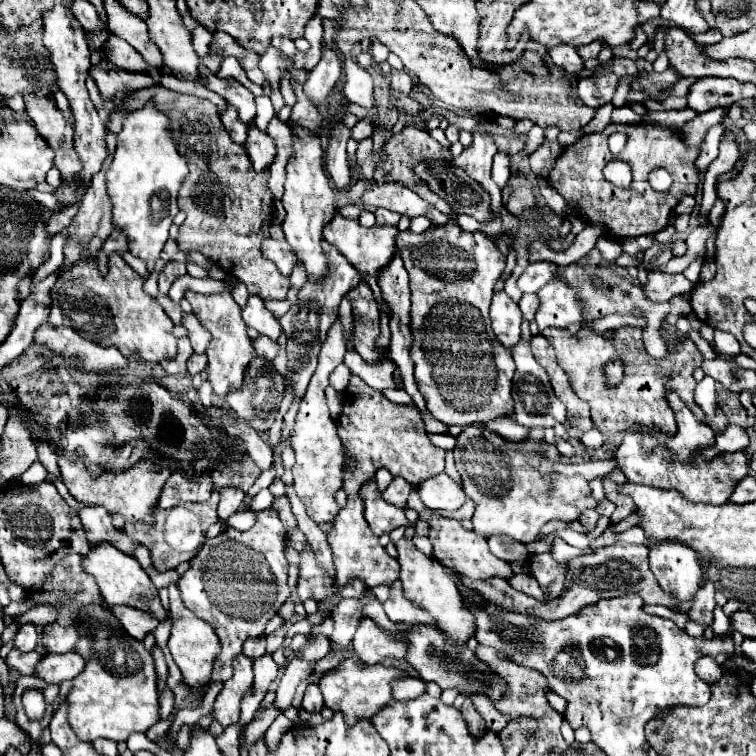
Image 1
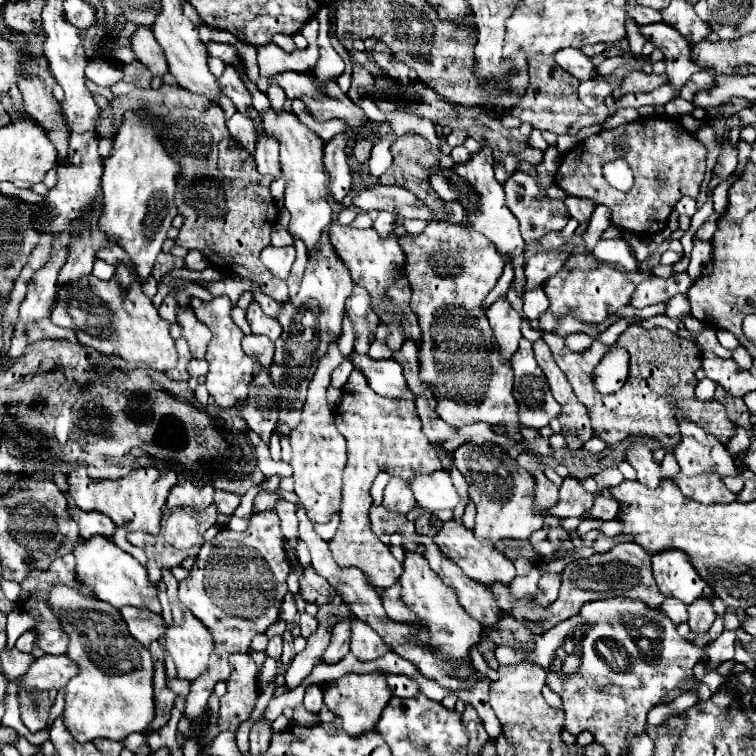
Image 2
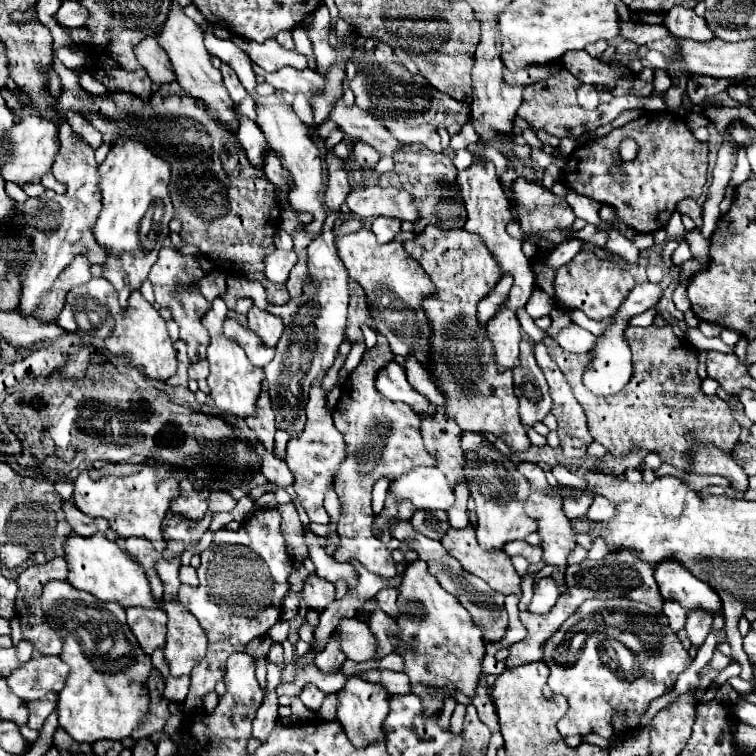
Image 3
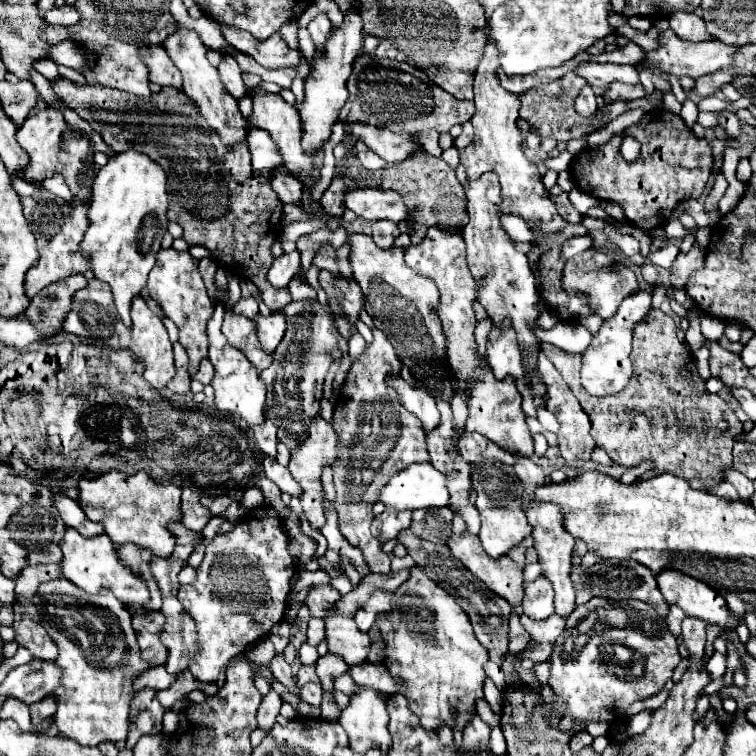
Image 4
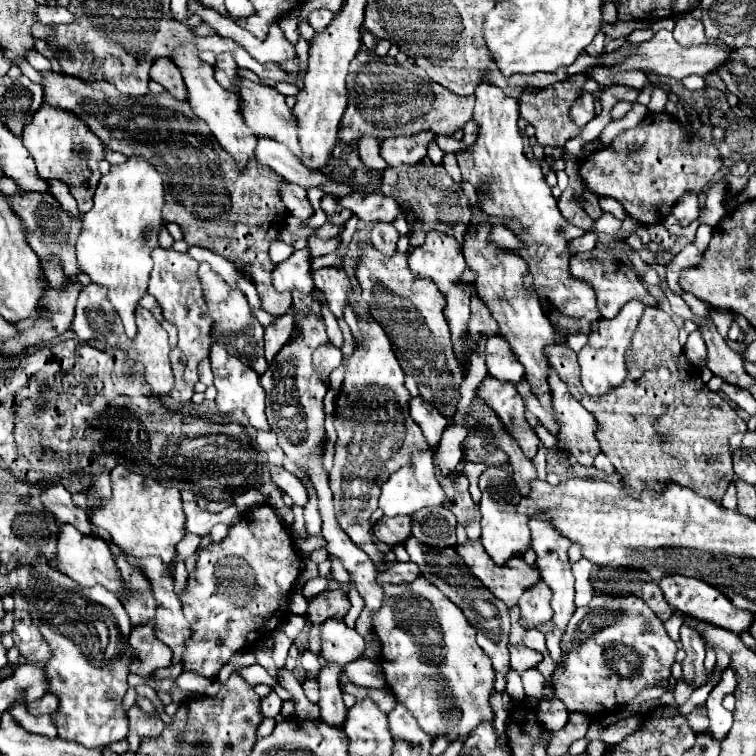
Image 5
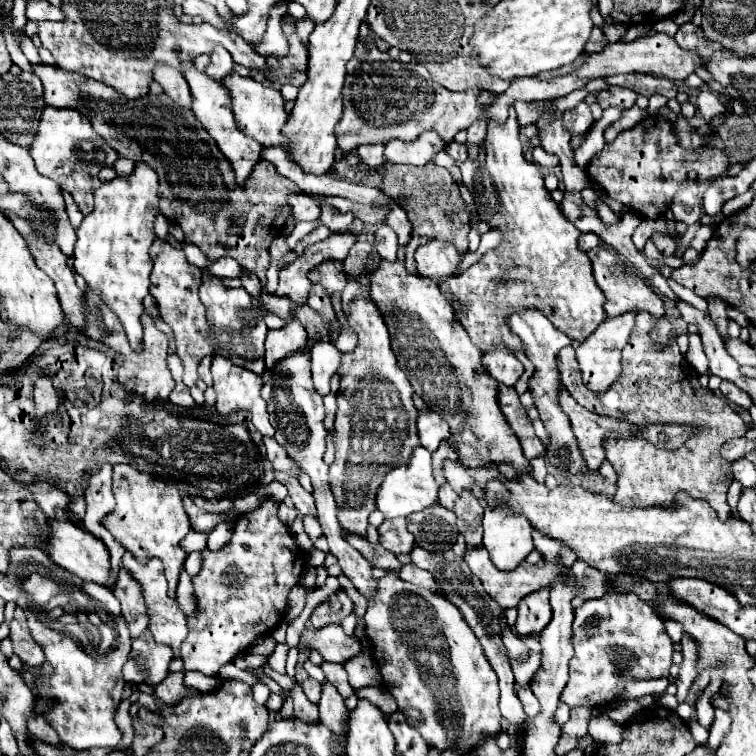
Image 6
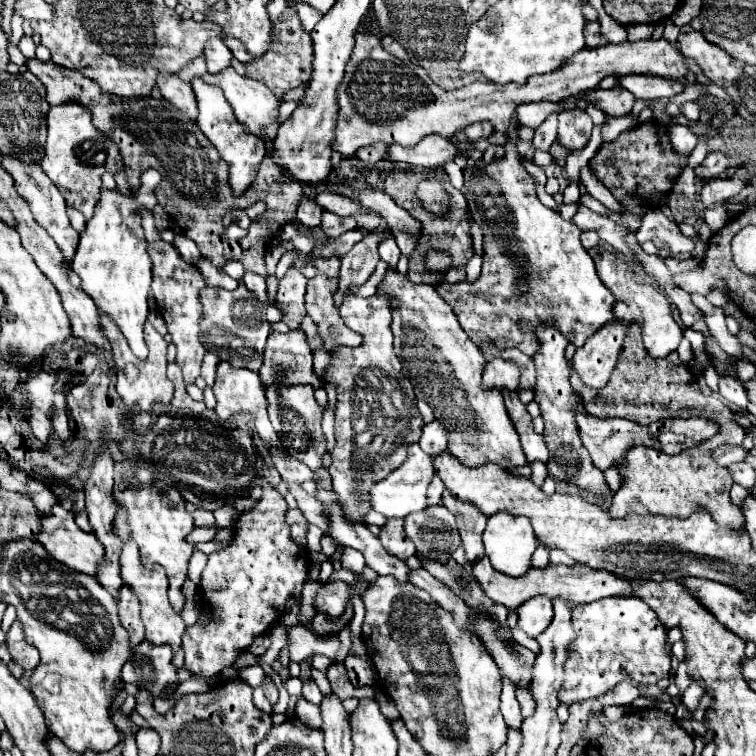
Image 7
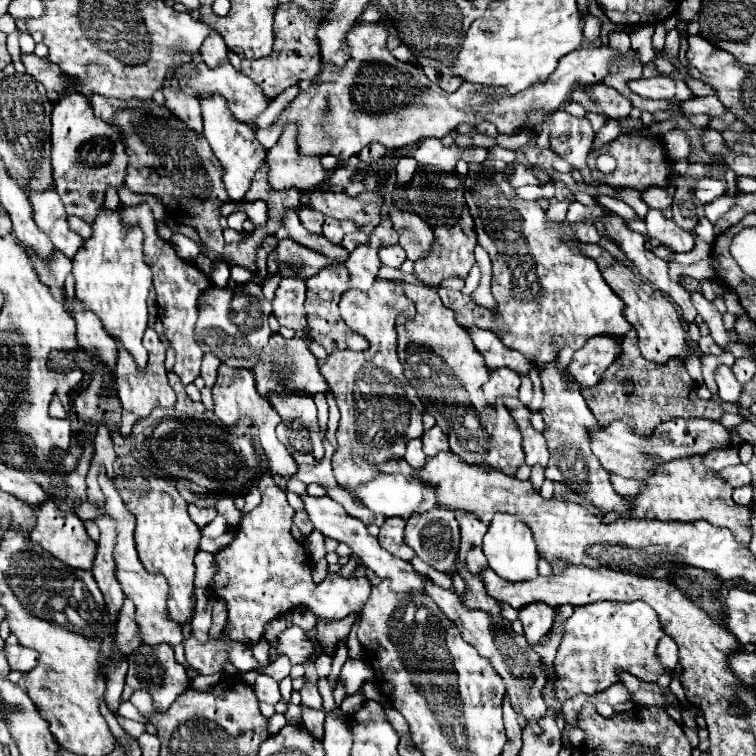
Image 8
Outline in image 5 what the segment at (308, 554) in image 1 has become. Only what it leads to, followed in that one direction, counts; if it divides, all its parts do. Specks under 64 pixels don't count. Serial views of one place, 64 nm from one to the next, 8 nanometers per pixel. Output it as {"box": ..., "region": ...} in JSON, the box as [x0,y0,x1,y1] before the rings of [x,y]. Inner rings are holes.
{"box":[308,590,348,622],"region":[[[324,590],[308,600],[308,620],[324,622],[328,618],[344,618],[348,608],[348,596],[342,590]]]}

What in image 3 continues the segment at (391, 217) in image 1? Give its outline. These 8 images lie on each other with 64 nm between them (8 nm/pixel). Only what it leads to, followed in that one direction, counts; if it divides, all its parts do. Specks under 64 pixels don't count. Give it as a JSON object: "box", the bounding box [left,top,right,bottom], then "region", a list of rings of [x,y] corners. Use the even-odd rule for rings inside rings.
{"box":[372,216,400,244],"region":[[[378,216],[374,222],[372,222],[372,232],[376,234],[376,238],[384,244],[384,242],[390,242],[398,232],[400,232],[400,220],[396,218],[388,218],[388,216]]]}

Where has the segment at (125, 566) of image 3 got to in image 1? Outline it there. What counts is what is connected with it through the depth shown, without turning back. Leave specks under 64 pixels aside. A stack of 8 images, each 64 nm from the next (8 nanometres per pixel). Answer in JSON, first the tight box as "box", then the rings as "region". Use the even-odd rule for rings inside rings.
{"box":[82,544,168,622],"region":[[[100,544],[100,546],[94,546],[92,552],[88,552],[88,556],[82,558],[82,568],[96,578],[96,582],[100,586],[100,594],[102,594],[102,598],[104,598],[104,602],[108,606],[126,604],[126,606],[138,608],[142,612],[150,612],[160,622],[168,620],[168,612],[160,604],[160,598],[156,594],[154,596],[146,596],[146,588],[154,588],[154,584],[152,584],[150,576],[144,572],[144,568],[138,564],[136,558],[120,552],[112,544]]]}

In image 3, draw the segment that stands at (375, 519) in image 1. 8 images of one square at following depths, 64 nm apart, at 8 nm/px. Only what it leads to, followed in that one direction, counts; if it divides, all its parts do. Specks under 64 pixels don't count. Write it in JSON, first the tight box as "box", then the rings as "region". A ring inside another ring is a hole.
{"box":[390,520,508,642],"region":[[[390,520],[390,532],[394,538],[398,540],[406,540],[406,542],[412,542],[412,548],[418,552],[418,558],[422,558],[426,564],[428,564],[428,570],[438,578],[438,582],[452,594],[458,594],[458,602],[470,612],[472,620],[476,626],[480,626],[482,630],[482,636],[484,640],[490,640],[490,642],[496,642],[496,640],[502,640],[504,638],[504,630],[508,626],[508,614],[504,610],[504,594],[500,592],[494,592],[484,580],[464,572],[458,564],[458,560],[454,560],[452,556],[448,556],[442,548],[442,544],[438,540],[430,540],[430,538],[424,538],[420,536],[418,532],[414,532],[410,520]]]}

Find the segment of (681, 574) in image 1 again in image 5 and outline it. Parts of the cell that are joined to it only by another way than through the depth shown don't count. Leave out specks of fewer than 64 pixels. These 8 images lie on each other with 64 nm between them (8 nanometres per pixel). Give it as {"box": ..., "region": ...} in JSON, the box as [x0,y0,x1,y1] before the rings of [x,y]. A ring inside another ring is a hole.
{"box":[660,574,754,634],"region":[[[670,574],[670,576],[664,576],[660,580],[660,590],[662,590],[666,602],[674,610],[682,612],[684,616],[692,616],[698,622],[708,622],[708,624],[714,624],[718,628],[724,628],[724,630],[740,634],[740,632],[748,630],[752,620],[754,620],[752,612],[738,610],[736,606],[732,606],[732,602],[720,590],[716,590],[716,588],[708,586],[706,582],[696,580],[696,578],[686,578],[686,576],[680,576],[680,574]]]}

